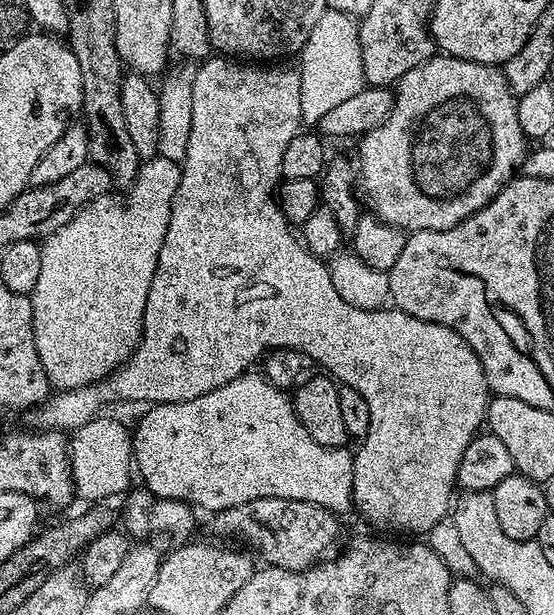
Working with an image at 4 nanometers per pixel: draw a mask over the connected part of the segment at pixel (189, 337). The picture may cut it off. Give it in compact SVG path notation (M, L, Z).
M210 57L205 61L197 64L197 71L195 73L195 80L192 81L192 127L191 137L188 140L187 155L180 162L182 169L182 176L180 177L180 185L176 189L176 197L172 201L172 217L168 221L168 233L164 233L164 245L160 245L160 257L156 261L156 273L152 273L152 281L148 289L148 301L144 305L144 317L142 318L142 336L138 339L134 351L122 366L117 367L112 374L97 379L94 383L89 383L83 387L77 387L71 391L63 391L61 389L55 390L50 398L45 399L43 403L39 403L37 407L31 407L29 411L25 412L24 419L26 419L25 426L36 431L61 431L63 433L73 433L80 429L82 425L87 425L88 421L101 416L113 403L146 403L145 405L157 405L159 403L179 403L180 401L192 401L192 397L204 397L204 393L212 393L212 389L220 389L220 385L228 385L228 381L232 381L236 377L245 375L247 371L255 366L254 362L261 360L267 352L271 351L299 351L310 358L311 364L318 363L323 372L329 373L341 386L351 387L356 389L356 393L360 393L360 397L364 397L364 401L368 401L368 413L370 414L370 424L368 425L368 433L360 441L362 447L359 451L353 452L354 468L352 469L352 493L354 498L352 500L353 510L359 511L368 522L374 527L379 527L379 532L393 533L398 537L426 537L429 536L430 531L436 526L440 525L442 519L447 518L452 511L452 500L456 495L456 484L458 481L458 470L460 469L460 457L464 457L464 449L468 449L468 445L474 436L483 430L486 421L486 406L489 405L492 398L492 392L488 381L484 377L484 369L480 365L480 361L476 357L476 353L472 353L472 349L464 341L464 337L452 330L450 327L445 327L439 323L432 321L424 321L412 317L408 313L397 309L379 309L376 311L369 311L368 309L356 309L352 305L348 305L348 301L344 301L344 297L340 297L340 293L336 293L336 285L332 285L332 277L330 276L330 268L319 256L313 255L309 249L306 248L305 243L296 234L295 228L286 222L284 213L282 212L282 204L276 198L276 192L280 186L280 174L282 171L282 162L284 161L284 149L288 149L288 141L292 141L292 137L300 134L300 128L303 126L302 114L300 113L300 73L298 67L282 67L286 65L259 65L254 61L235 61L230 57Z

